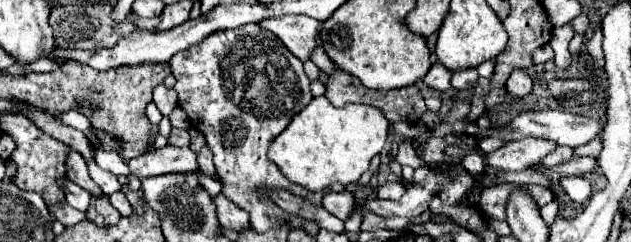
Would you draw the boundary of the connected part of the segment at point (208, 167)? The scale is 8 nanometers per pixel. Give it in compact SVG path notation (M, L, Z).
M202 146L202 150L198 150L196 156L198 156L198 166L200 166L200 170L202 170L206 176L214 176L214 174L216 174L216 168L214 168L212 152L208 150L208 146Z

